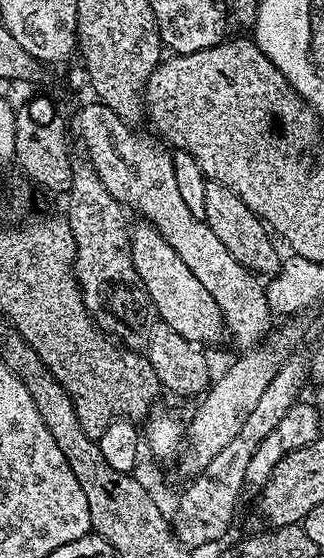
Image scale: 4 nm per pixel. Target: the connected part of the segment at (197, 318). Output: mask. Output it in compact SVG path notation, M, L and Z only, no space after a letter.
M147 222L133 223L130 228L130 250L134 270L138 270L140 281L144 283L144 289L148 295L151 307L160 315L159 323L163 327L174 330L174 334L182 334L191 344L205 346L204 344L216 344L220 339L225 339L224 315L218 310L218 302L210 298L206 286L190 274L186 262L170 250L160 234L154 230L154 226Z

